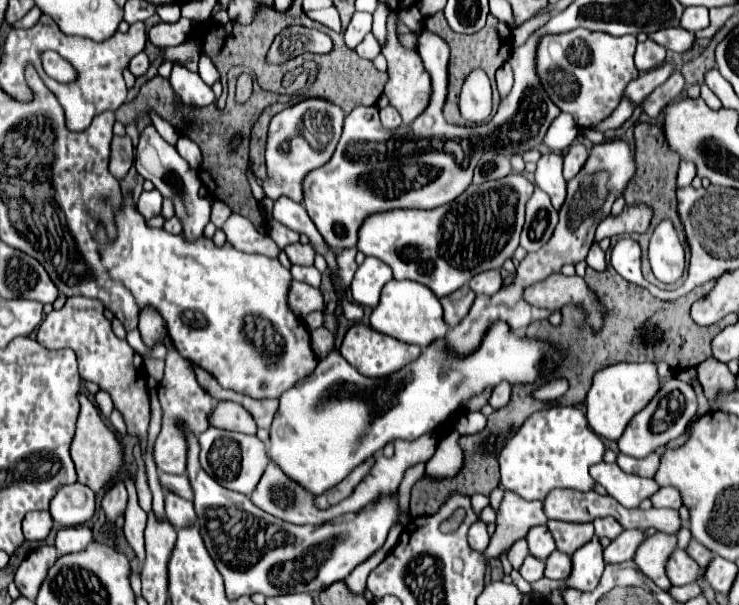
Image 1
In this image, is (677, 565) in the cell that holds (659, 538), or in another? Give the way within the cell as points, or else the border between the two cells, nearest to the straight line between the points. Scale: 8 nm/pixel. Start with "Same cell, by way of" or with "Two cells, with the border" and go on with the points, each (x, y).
Two cells, with the border (672, 586), (670, 579), (666, 576), (665, 567), (666, 562), (669, 560), (670, 554), (674, 552), (674, 550), (677, 547)

